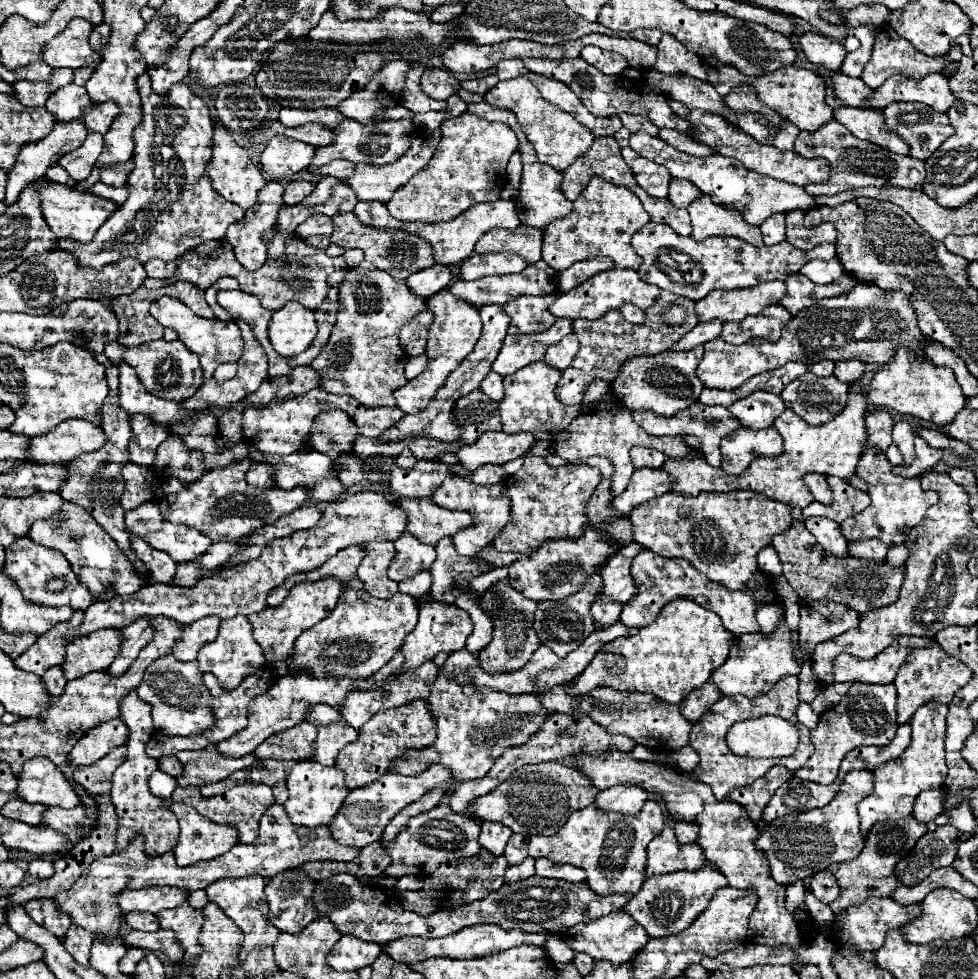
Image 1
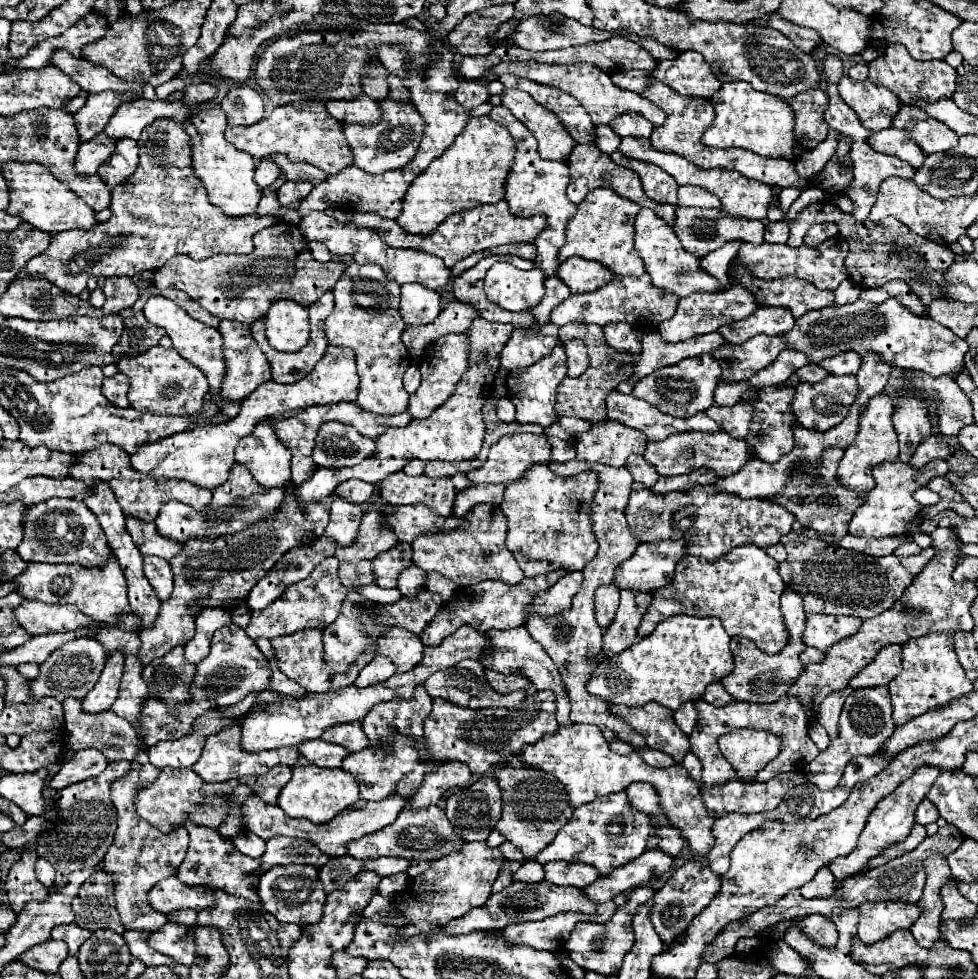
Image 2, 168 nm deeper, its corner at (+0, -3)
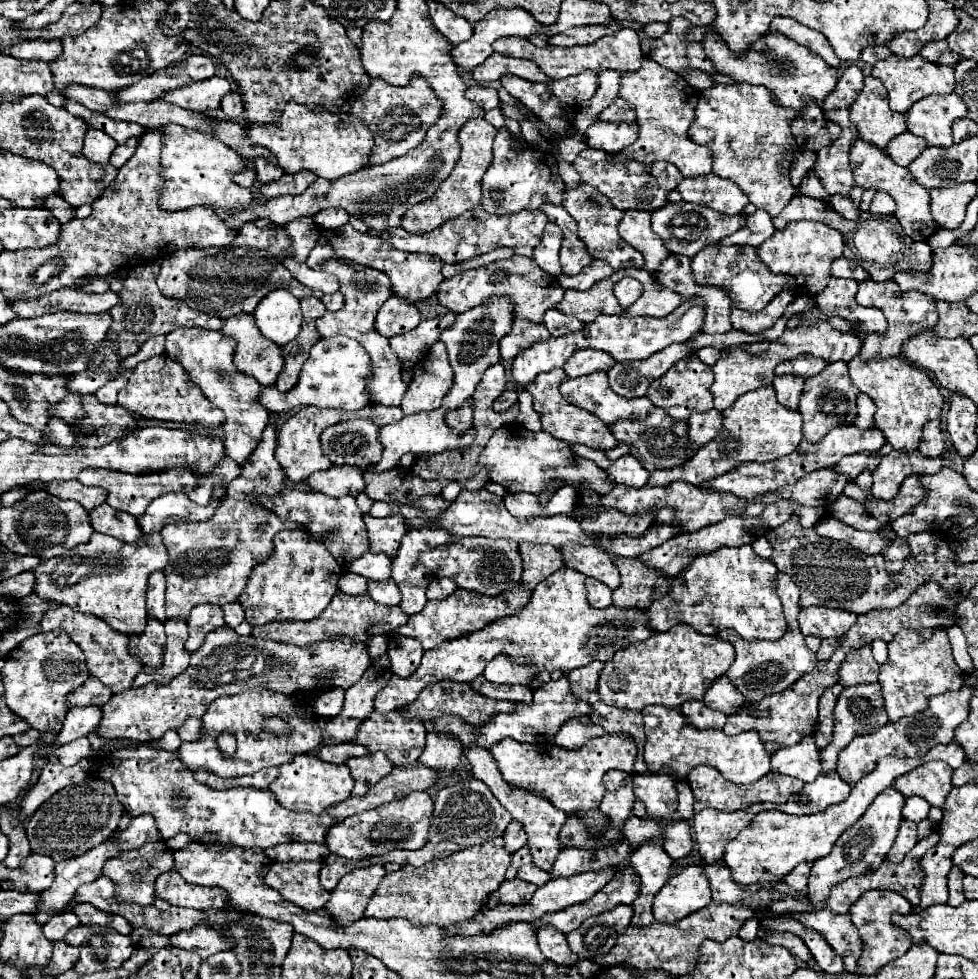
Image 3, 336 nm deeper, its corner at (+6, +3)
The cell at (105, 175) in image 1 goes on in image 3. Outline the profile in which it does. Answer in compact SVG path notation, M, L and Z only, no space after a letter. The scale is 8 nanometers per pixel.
M131 137L129 141L125 141L123 145L117 145L117 149L115 149L113 155L111 155L111 163L113 163L115 167L123 167L123 165L131 159L135 147L137 147L137 139L135 139L135 137Z

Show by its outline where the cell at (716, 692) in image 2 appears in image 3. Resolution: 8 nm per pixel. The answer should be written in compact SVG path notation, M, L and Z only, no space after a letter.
M727 675L715 681L715 685L711 685L711 689L705 693L705 705L725 715L735 715L735 711L747 703L749 701L737 691Z

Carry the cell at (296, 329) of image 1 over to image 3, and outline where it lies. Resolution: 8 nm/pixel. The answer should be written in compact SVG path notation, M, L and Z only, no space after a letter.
M277 289L259 301L253 311L259 331L277 345L287 345L301 331L299 299L287 289Z

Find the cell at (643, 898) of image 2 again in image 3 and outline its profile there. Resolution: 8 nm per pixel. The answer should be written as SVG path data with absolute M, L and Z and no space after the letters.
M619 905L613 911L583 921L579 929L567 935L571 951L587 959L609 953L619 933L623 933L629 927L631 917L633 917L633 907Z

